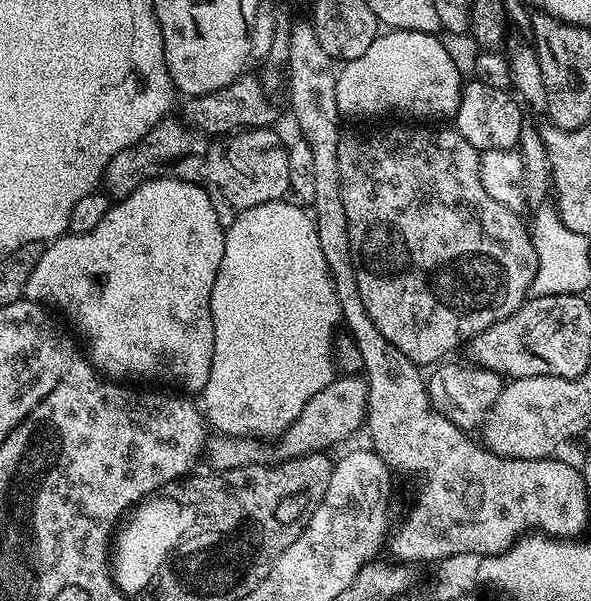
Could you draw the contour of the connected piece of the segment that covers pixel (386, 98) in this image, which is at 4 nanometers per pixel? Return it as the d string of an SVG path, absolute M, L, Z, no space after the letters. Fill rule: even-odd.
M414 30L378 33L367 44L367 52L337 70L337 113L349 118L372 114L410 114L413 120L452 119L459 108L463 77L455 59L437 34Z

